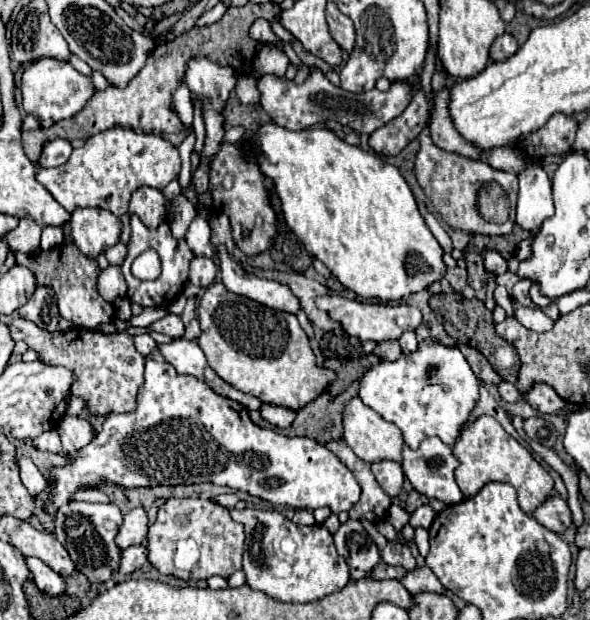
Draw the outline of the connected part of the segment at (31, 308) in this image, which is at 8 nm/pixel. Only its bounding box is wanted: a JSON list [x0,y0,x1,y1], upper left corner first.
[18,286,74,332]

